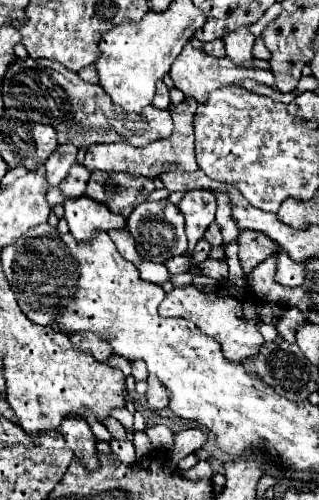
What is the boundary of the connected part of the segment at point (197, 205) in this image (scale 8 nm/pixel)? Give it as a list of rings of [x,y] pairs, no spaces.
[[[190,191],[180,201],[178,209],[186,217],[186,237],[188,237],[188,255],[196,247],[198,239],[204,237],[206,227],[214,221],[216,197],[210,191]]]

